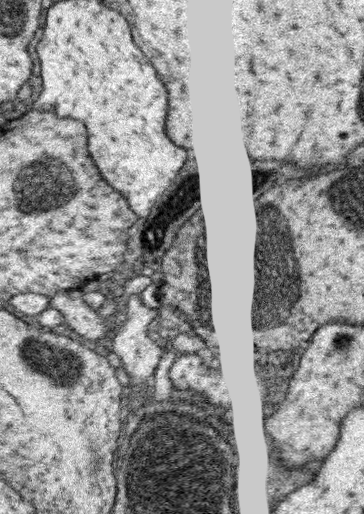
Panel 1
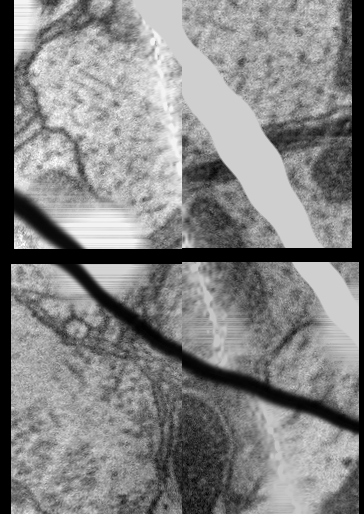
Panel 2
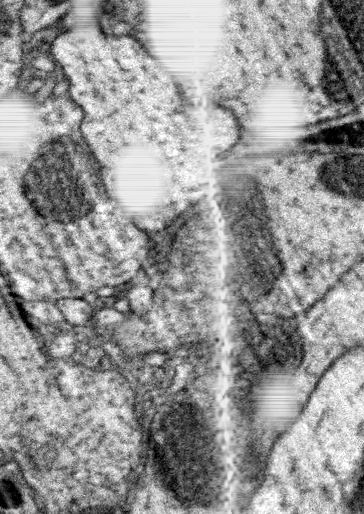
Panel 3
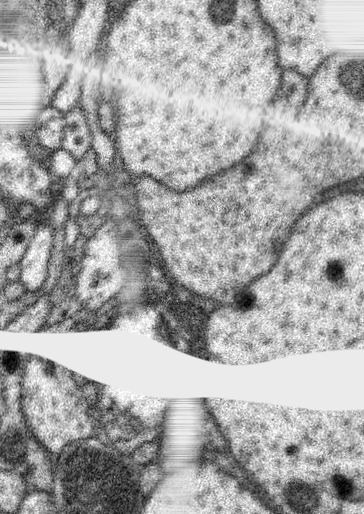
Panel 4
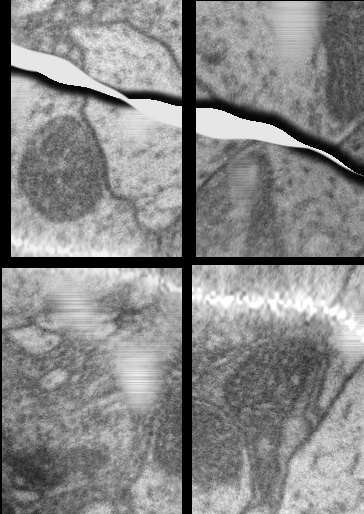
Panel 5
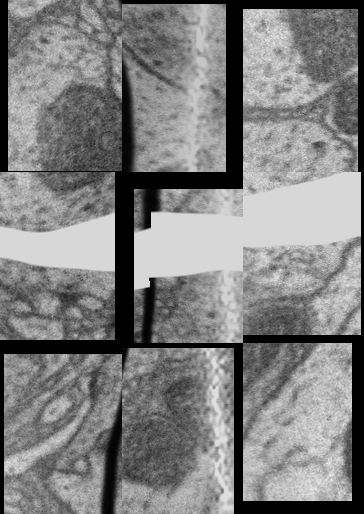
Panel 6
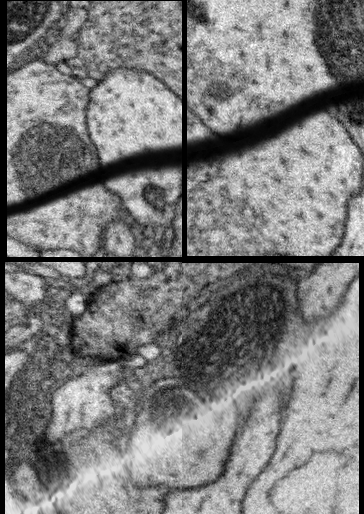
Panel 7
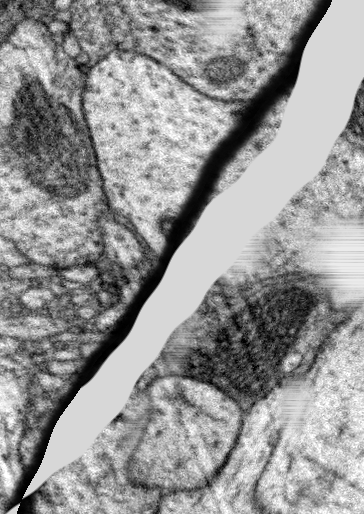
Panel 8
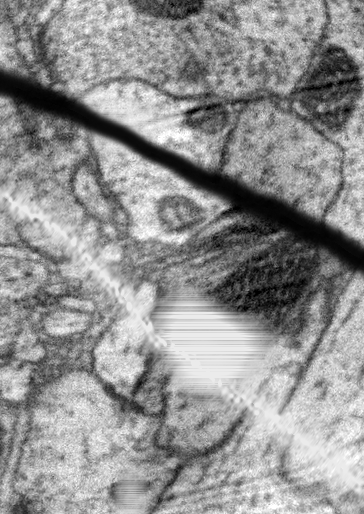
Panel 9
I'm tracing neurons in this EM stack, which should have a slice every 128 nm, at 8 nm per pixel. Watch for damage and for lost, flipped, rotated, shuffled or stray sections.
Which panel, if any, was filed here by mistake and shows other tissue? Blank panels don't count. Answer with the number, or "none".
4

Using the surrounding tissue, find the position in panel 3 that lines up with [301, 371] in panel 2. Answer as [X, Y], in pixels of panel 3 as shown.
[328, 339]

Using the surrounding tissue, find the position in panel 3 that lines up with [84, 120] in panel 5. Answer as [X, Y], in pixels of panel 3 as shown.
[83, 128]

